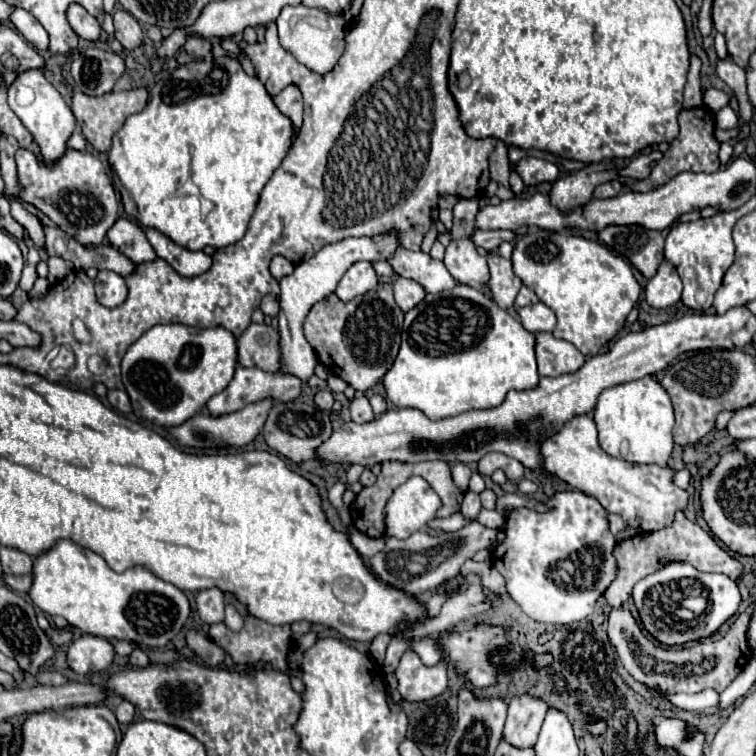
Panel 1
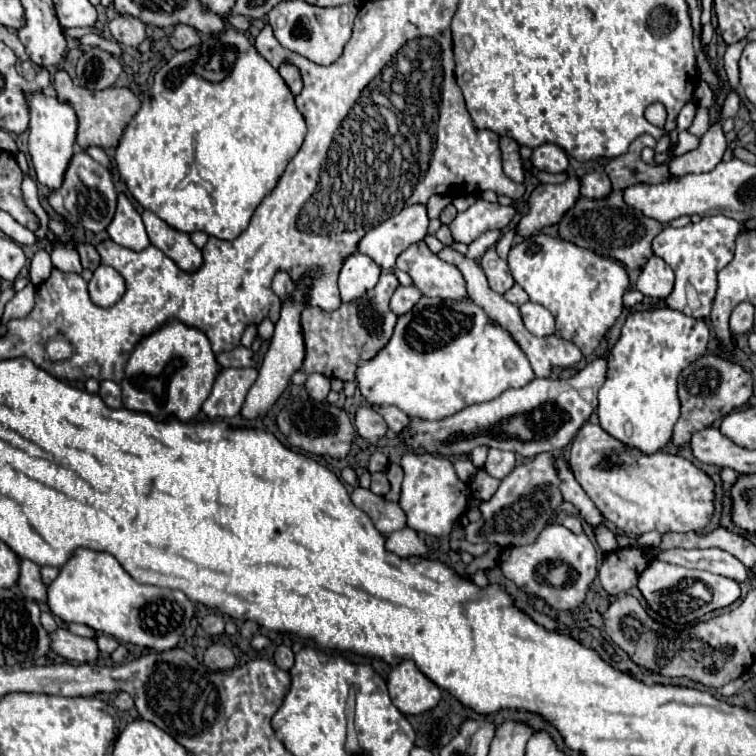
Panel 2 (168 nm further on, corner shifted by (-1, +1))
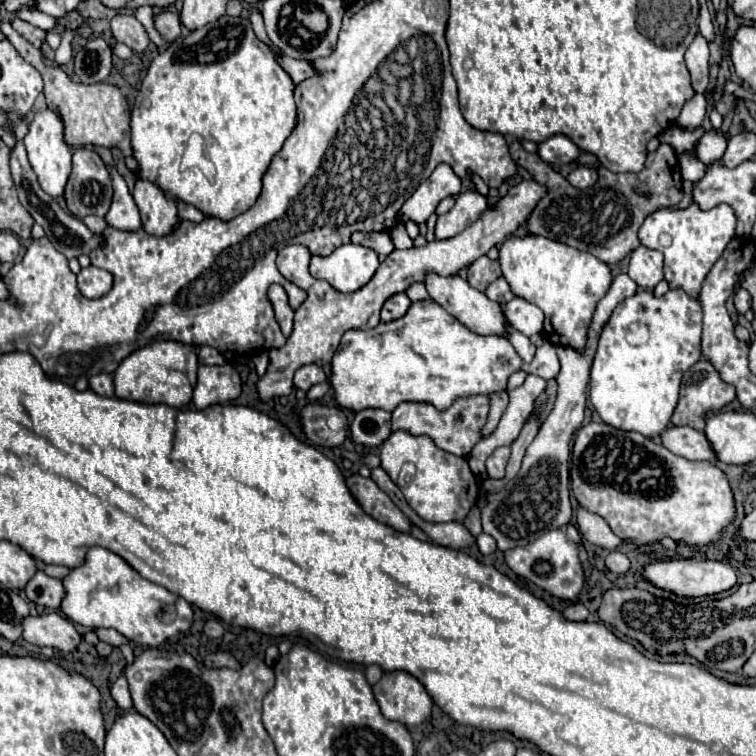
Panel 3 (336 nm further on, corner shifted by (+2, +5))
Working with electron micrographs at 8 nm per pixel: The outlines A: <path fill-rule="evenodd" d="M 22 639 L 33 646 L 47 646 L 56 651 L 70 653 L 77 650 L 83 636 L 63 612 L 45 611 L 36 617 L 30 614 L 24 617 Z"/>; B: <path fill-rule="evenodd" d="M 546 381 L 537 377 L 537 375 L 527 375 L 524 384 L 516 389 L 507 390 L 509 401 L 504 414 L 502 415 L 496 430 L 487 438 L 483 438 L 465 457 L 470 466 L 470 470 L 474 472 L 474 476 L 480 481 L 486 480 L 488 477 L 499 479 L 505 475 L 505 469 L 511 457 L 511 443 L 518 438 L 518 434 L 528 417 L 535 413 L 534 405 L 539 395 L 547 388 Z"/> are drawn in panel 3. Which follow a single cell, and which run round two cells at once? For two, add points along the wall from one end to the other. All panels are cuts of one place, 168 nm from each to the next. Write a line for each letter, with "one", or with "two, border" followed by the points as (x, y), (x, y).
A: one
B: two, border (510, 446), (498, 446), (486, 458), (484, 465), (489, 476)

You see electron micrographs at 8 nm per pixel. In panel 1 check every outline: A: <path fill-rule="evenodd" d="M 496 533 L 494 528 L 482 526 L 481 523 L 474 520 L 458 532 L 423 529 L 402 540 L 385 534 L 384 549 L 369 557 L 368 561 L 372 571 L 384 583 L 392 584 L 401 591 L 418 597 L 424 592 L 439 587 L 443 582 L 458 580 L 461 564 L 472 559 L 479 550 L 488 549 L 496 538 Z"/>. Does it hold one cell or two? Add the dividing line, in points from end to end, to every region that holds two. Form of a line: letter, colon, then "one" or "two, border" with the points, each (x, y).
A: one

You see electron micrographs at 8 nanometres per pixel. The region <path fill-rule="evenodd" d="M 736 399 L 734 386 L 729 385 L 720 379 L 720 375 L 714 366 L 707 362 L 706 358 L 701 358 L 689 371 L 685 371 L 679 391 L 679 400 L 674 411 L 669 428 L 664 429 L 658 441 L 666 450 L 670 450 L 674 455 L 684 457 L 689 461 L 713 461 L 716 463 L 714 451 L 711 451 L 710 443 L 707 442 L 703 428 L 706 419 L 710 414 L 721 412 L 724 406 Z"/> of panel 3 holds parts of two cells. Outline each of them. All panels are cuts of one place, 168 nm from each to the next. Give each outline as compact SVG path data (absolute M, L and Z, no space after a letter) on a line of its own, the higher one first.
M701 358L689 371L685 371L679 391L679 400L671 418L671 426L688 426L698 431L703 431L706 419L710 414L721 412L724 406L736 399L734 386L720 379L720 375L714 366Z
M670 425L660 433L658 441L666 450L689 461L717 461L706 435L692 427Z

